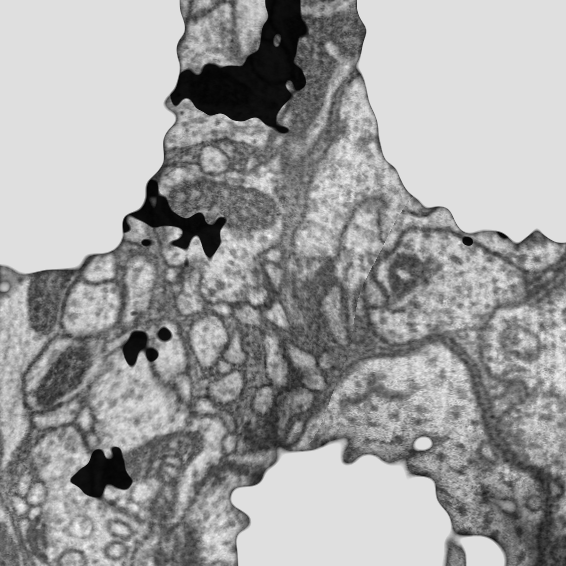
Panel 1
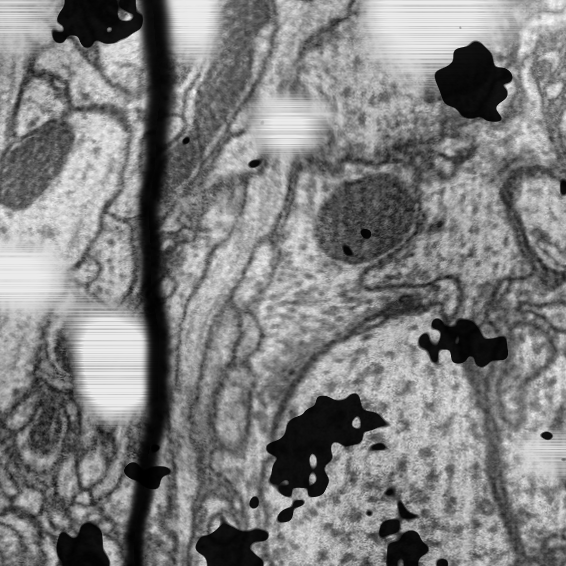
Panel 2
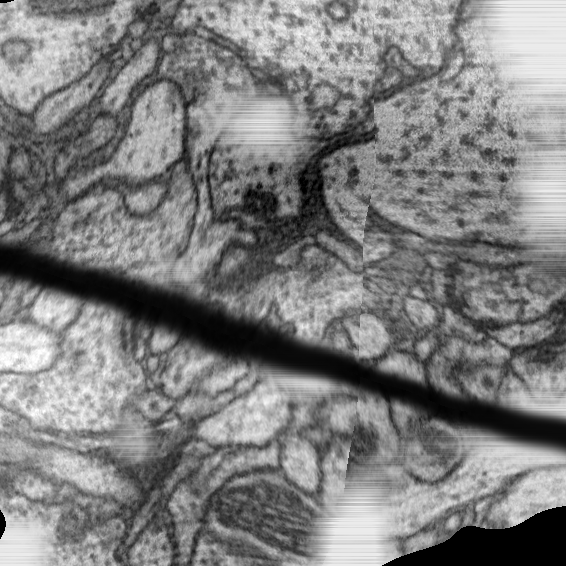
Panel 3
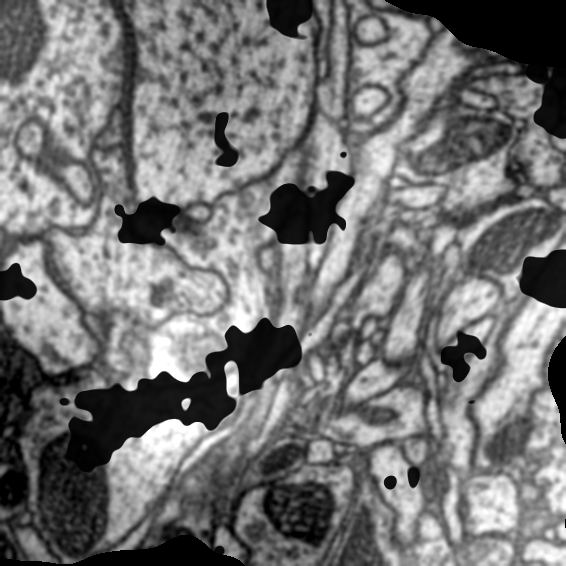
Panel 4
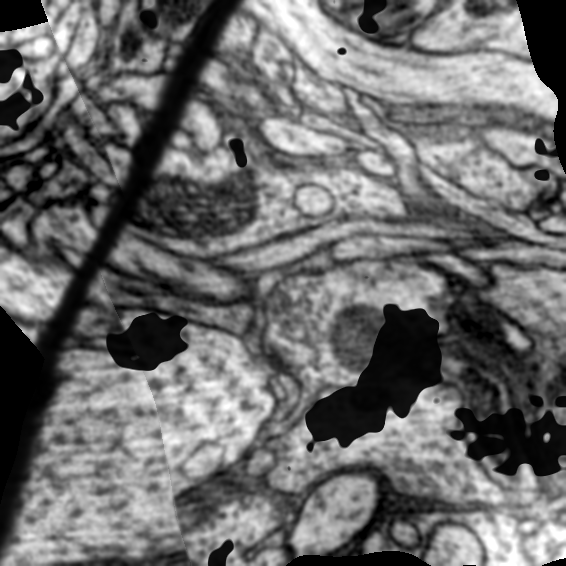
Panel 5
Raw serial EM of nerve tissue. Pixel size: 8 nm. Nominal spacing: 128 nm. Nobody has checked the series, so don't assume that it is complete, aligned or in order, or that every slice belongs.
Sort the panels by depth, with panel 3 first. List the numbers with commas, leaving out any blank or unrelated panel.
3, 1, 4, 2, 5

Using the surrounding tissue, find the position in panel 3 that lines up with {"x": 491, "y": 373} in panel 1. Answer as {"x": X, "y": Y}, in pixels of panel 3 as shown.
{"x": 347, "y": 123}

